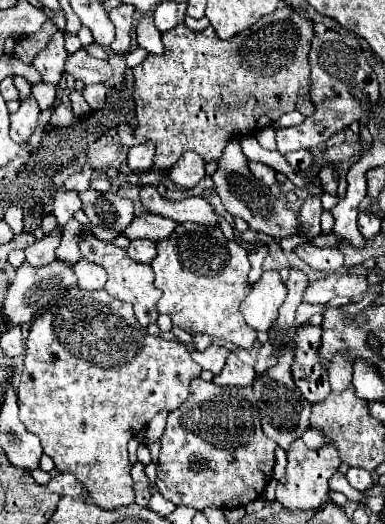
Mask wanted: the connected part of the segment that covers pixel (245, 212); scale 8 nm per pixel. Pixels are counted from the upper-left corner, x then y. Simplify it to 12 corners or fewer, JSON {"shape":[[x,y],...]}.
{"shape":[[232,139],[212,175],[230,215],[272,237],[298,215],[252,175]]}

